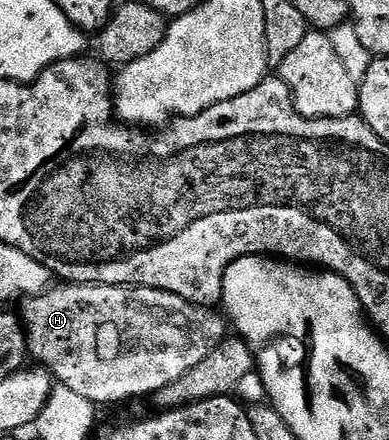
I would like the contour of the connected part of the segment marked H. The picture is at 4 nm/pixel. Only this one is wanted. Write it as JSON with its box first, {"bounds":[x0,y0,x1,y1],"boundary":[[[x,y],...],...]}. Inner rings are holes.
{"bounds":[20,282,228,406],"boundary":[[[62,282],[57,286],[51,286],[38,296],[31,296],[21,301],[22,312],[20,311],[20,319],[23,328],[26,329],[26,346],[29,355],[33,359],[35,356],[38,359],[35,361],[45,368],[58,384],[68,386],[68,390],[82,395],[83,398],[88,398],[96,406],[118,404],[121,400],[134,400],[137,396],[153,397],[155,392],[164,390],[164,386],[172,386],[172,382],[176,382],[176,378],[184,378],[184,374],[188,374],[188,370],[192,370],[192,366],[204,362],[204,358],[208,358],[208,354],[212,354],[212,350],[216,350],[218,343],[225,340],[228,335],[227,321],[221,315],[218,317],[217,311],[202,308],[198,304],[188,302],[171,292],[156,290],[155,288],[123,286],[121,284],[71,284]]]}

